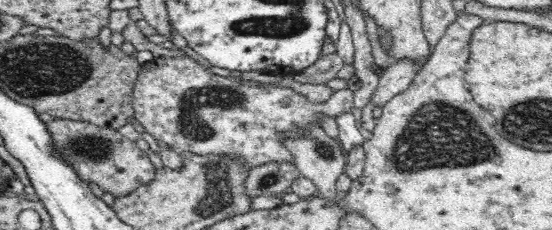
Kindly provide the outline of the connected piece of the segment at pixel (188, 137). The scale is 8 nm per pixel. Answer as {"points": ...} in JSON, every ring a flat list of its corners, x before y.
{"points":[[189,56,184,58,156,58,152,62,142,65,131,94,131,106,134,117,146,132,155,139,162,140,167,146,194,154,229,154,241,156,249,166,260,166,265,162,292,162,290,151,280,141,278,132,300,130,310,122,317,122,318,114,337,116,340,112,350,112,354,106,353,92,349,89,334,91,332,96,323,103,312,104,296,94,290,88,282,87,252,87,246,86,238,78,222,77,208,72,207,68,197,64]]}

